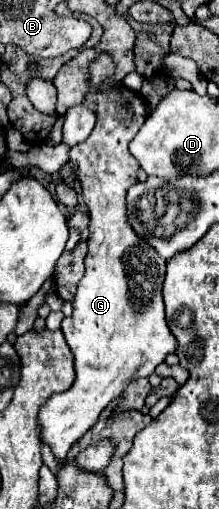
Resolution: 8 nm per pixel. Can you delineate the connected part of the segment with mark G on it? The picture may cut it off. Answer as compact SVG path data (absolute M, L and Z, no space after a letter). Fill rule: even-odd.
M101 51L99 57L95 57L93 63L87 67L87 73L89 73L91 91L85 95L85 101L93 103L97 107L97 123L95 123L95 129L91 131L91 135L87 137L87 141L83 141L81 145L77 145L69 151L69 163L73 163L77 167L77 171L73 171L69 167L69 163L65 163L59 171L63 181L69 183L69 179L71 179L81 185L83 201L85 201L85 205L89 209L89 217L91 217L89 239L87 239L89 251L85 255L85 275L79 281L79 287L77 287L77 293L73 299L73 315L63 321L63 335L75 355L77 377L75 377L75 383L69 391L51 395L49 401L39 411L39 425L41 425L41 433L43 433L41 439L43 439L43 443L47 443L53 449L55 459L65 459L71 445L87 429L93 427L99 413L111 401L119 399L131 381L135 381L139 377L149 377L155 371L155 367L159 363L163 363L165 357L169 353L173 353L177 347L177 341L173 339L173 335L165 323L163 299L161 299L161 287L163 287L163 279L165 279L165 259L161 259L161 255L157 255L157 251L153 247L141 247L141 245L145 245L145 241L129 225L127 209L125 209L127 189L137 183L137 171L139 171L137 159L129 153L129 143L137 135L141 125L145 123L149 109L147 109L145 99L125 85L113 85L105 91L101 89L103 81L115 75L115 61L113 61L111 53Z

